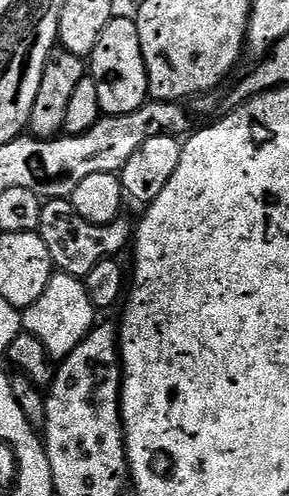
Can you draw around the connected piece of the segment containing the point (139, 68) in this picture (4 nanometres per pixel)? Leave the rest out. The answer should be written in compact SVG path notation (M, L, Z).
M113 16L110 23L98 35L98 43L90 58L90 76L98 87L98 103L101 114L130 115L130 111L138 111L148 96L148 76L146 63L142 59L142 43L138 39L138 27L131 16Z

